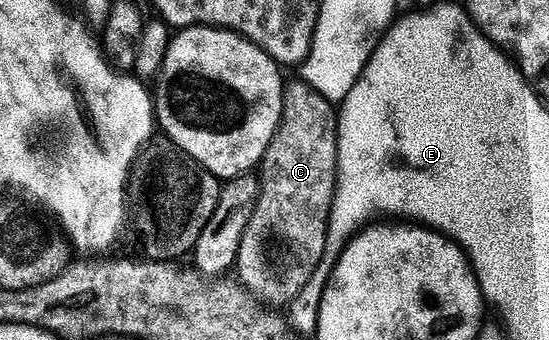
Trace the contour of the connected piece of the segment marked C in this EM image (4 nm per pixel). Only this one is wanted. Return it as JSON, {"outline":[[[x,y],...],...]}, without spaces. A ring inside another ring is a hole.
{"outline":[[[296,82],[288,83],[283,89],[283,113],[277,134],[269,146],[269,150],[263,155],[263,162],[258,169],[259,184],[257,183],[257,195],[249,208],[251,217],[247,220],[247,225],[242,225],[240,234],[240,249],[237,250],[235,272],[239,274],[242,282],[247,286],[247,292],[259,304],[268,304],[268,309],[279,310],[286,304],[291,304],[307,287],[311,284],[311,279],[319,272],[319,267],[324,267],[323,255],[327,245],[327,223],[331,217],[331,207],[335,201],[335,181],[339,179],[339,118],[337,108],[330,100],[326,100],[317,90],[313,90],[309,85]]]}

